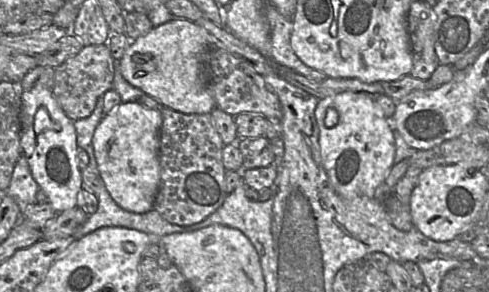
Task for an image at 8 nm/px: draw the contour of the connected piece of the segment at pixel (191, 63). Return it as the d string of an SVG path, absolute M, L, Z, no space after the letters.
M173 18L150 32L130 40L123 56L117 62L122 76L134 87L159 101L163 106L184 114L210 114L216 107L208 87L208 56L215 49L206 30L194 21Z

